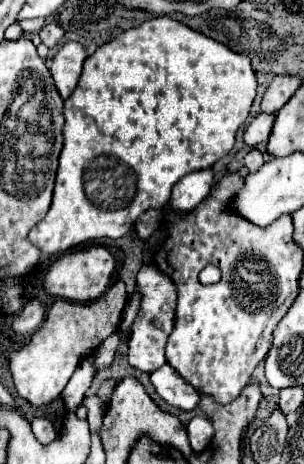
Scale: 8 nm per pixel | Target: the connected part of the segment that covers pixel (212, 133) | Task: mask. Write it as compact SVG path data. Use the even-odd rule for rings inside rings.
M152 17L148 21L144 21L140 27L128 29L124 33L120 33L116 39L104 43L102 47L98 47L94 51L94 55L90 55L84 61L84 69L78 81L78 87L74 89L72 97L68 97L68 101L64 103L64 117L66 117L66 125L64 125L64 149L60 153L60 165L58 165L58 175L56 175L56 187L54 187L54 197L52 197L52 205L48 215L36 223L30 233L28 233L28 241L32 245L36 245L46 257L54 257L56 253L64 253L80 243L86 241L94 241L100 237L108 237L108 239L120 239L124 235L128 235L128 231L132 229L134 221L138 219L140 213L144 213L146 209L162 209L168 199L170 199L170 191L172 187L188 173L198 171L198 169L206 169L212 167L220 157L224 157L232 147L234 147L234 137L238 127L246 121L248 113L250 113L250 105L254 101L256 95L256 75L250 67L250 59L244 55L238 55L234 51L230 51L226 45L208 39L206 35L192 31L190 27L170 19L170 17Z

